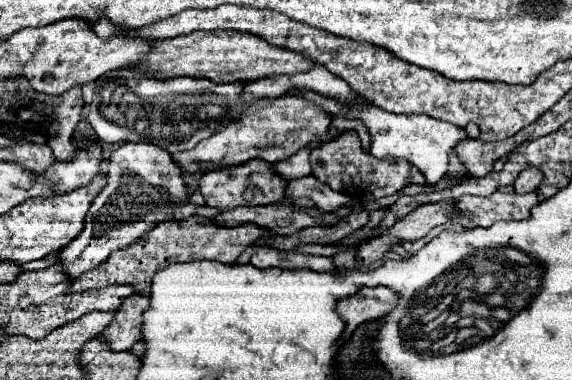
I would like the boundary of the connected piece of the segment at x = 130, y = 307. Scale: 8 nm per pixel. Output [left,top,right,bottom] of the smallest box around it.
[101,295,147,351]

